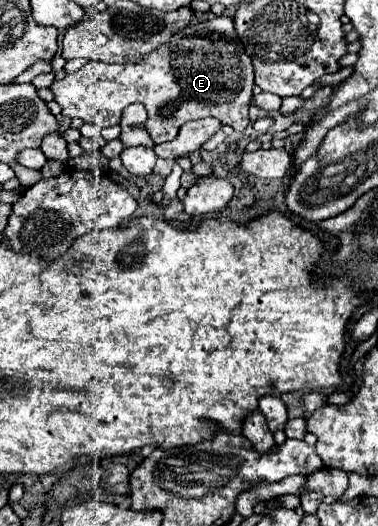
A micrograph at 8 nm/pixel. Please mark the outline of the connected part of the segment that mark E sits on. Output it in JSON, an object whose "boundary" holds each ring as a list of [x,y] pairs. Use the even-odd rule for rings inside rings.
{"boundary":[[[217,17],[179,29],[167,45],[159,45],[139,61],[113,65],[89,61],[77,73],[53,81],[49,89],[65,117],[91,121],[101,129],[119,125],[123,109],[139,101],[149,115],[147,133],[155,143],[165,143],[177,135],[183,123],[203,117],[215,117],[239,133],[245,131],[253,97],[253,65],[235,33],[233,17]]]}

